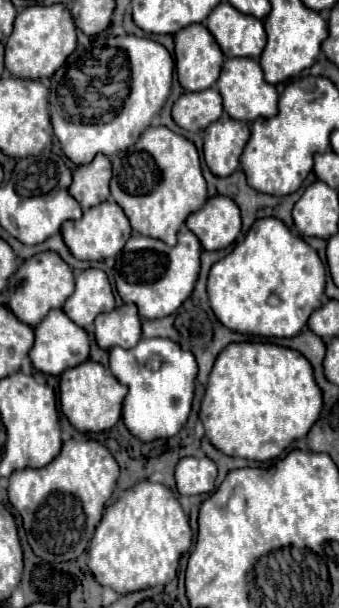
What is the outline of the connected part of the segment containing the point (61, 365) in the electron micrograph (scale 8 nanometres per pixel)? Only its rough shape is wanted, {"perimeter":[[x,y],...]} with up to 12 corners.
{"perimeter":[[63,310],[35,328],[29,358],[59,376],[89,358],[89,336]]}

